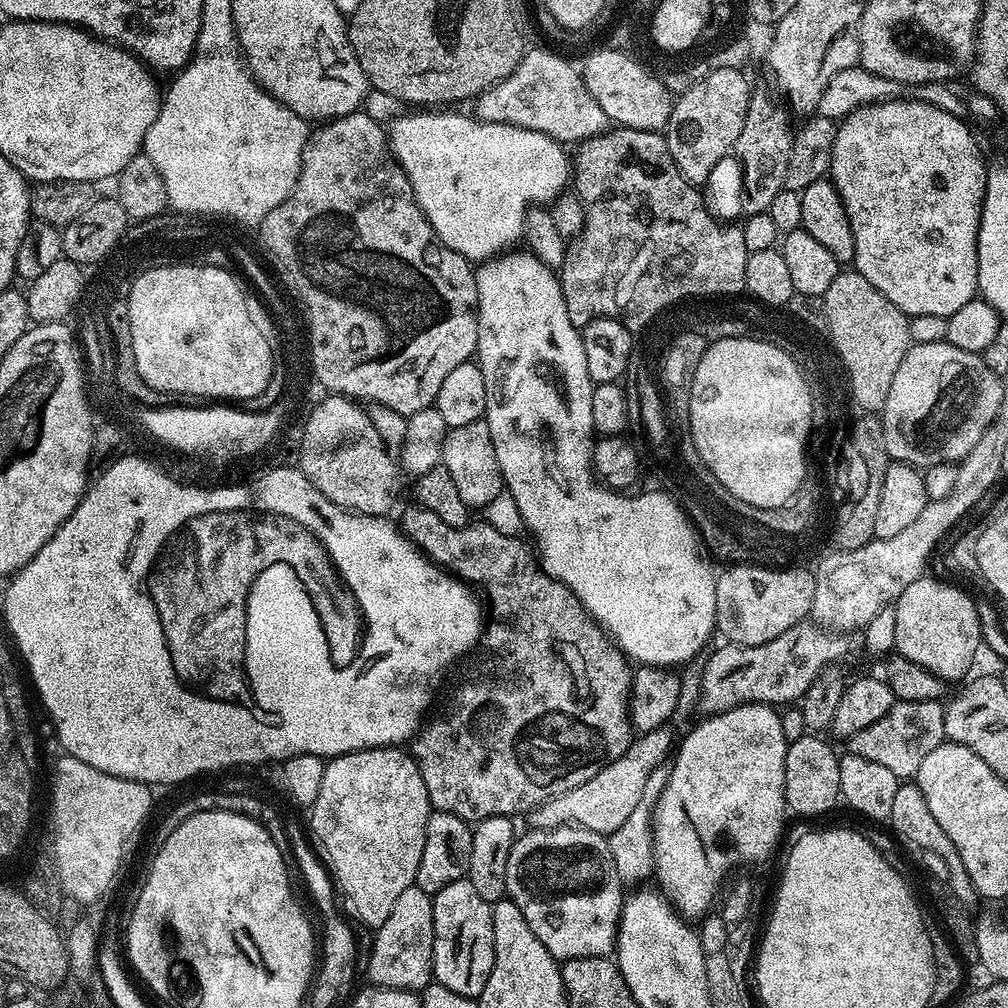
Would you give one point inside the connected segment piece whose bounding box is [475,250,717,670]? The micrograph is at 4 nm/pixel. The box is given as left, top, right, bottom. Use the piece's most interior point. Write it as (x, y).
(633, 565)

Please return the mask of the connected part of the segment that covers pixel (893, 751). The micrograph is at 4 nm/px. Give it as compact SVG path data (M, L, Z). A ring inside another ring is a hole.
M940 700L897 702L893 706L896 716L892 720L878 718L874 722L876 732L862 729L856 736L847 741L847 751L858 758L866 758L870 762L879 762L886 766L886 770L901 778L915 777L918 766L926 759L926 754L934 750L939 744L945 743L944 709Z

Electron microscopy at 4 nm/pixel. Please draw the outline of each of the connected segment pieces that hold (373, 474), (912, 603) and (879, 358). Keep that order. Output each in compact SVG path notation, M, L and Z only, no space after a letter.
M328 394L325 395L316 408L313 409L311 414L309 414L307 420L304 423L304 431L307 436L304 436L304 453L303 462L304 465L299 467L300 471L303 472L304 477L306 477L309 482L311 482L318 491L321 492L326 498L330 498L330 502L339 504L341 508L346 512L355 512L358 516L382 516L387 517L389 515L388 511L396 504L396 495L400 492L400 476L401 473L398 471L397 461L394 459L390 453L389 445L384 444L382 438L378 436L378 432L375 430L374 422L371 421L369 413L363 408L360 409L361 405L357 403L355 399L349 398L347 396L342 396L339 394Z
M925 574L910 582L894 601L895 651L942 681L963 681L968 675L970 658L982 648L976 600L962 589L931 580L930 576Z
M855 270L840 271L822 299L831 347L843 355L849 366L853 366L853 383L856 384L854 402L858 402L865 413L879 413L886 402L886 394L890 394L895 372L898 366L902 366L902 358L906 358L908 349L913 345L909 317L898 310L886 294L874 290L874 286L870 286L870 282L866 282L866 278Z

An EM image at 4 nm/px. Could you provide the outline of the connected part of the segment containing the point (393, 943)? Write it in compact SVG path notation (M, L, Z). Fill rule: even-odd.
M415 886L402 890L402 895L394 901L394 910L390 918L375 929L376 941L372 944L372 953L368 956L368 976L378 988L401 988L407 992L416 992L428 987L432 975L432 947L434 946L434 914L432 913L432 896Z

